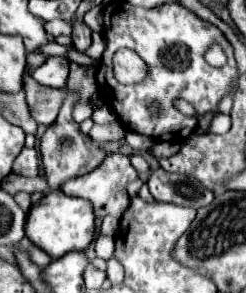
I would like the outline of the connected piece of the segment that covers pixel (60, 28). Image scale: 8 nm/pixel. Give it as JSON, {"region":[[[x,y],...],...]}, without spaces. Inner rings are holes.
{"region":[[[56,19],[56,21],[48,21],[46,23],[46,31],[50,35],[54,35],[54,37],[58,37],[58,35],[70,35],[72,33],[72,25],[62,21],[62,19]]]}

